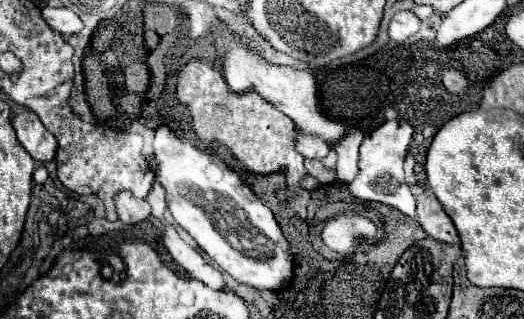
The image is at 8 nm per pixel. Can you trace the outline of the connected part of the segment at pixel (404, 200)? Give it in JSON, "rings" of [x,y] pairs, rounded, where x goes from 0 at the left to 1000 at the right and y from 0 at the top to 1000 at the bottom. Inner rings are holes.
{"rings":[[[750,373],[731,386],[723,404],[704,417],[685,461],[685,542],[674,567],[658,574],[662,599],[685,630],[719,630],[761,655],[765,668],[792,680],[792,618],[781,599],[769,555],[769,505],[784,448],[788,398],[777,373]]]}

